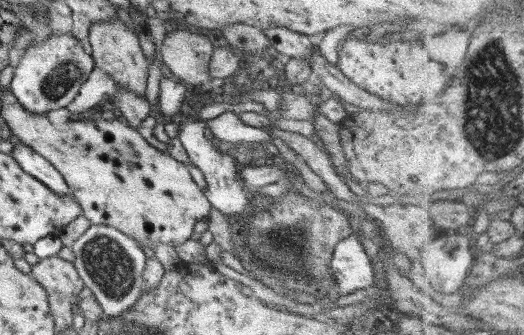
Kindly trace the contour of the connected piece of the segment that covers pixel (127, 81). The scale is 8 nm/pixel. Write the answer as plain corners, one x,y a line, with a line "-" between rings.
117,17
103,19
93,23
87,31
88,41
92,50
91,57
94,61
93,68
100,68
114,81
114,84
122,90
135,93
140,98
146,91
146,78
149,63
144,59
139,41
124,23

